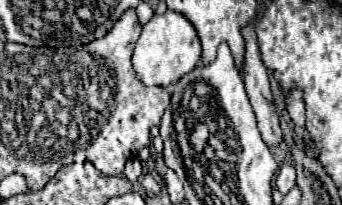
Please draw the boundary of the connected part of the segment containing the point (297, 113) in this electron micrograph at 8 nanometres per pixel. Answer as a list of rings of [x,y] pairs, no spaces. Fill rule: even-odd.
[[[292,90],[290,98],[288,98],[288,106],[286,106],[292,122],[296,124],[296,128],[304,128],[304,100],[302,100],[302,90]]]

